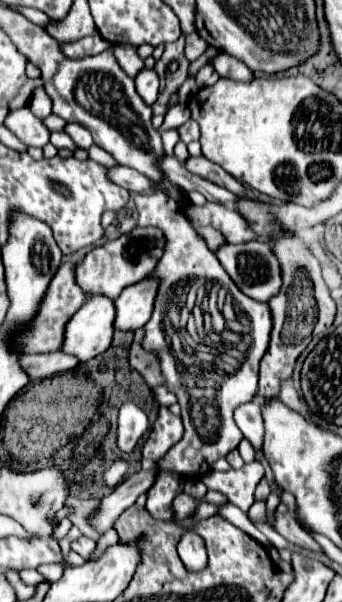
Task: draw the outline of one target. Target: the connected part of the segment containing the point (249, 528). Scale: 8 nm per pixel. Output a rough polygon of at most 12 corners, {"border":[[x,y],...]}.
{"border":[[231,503],[221,505],[219,514],[264,546],[266,536],[247,514]]}

